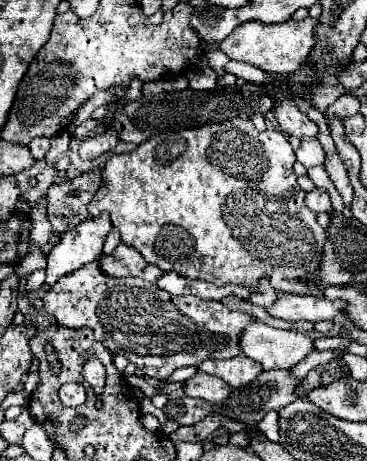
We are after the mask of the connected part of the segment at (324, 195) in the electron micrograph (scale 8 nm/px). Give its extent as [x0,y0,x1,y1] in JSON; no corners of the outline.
[305,189,331,213]

